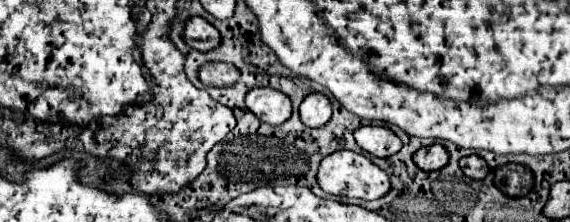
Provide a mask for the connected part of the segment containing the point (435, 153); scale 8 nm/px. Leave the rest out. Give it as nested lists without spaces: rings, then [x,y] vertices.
[[[430,145],[422,147],[414,153],[414,163],[422,171],[436,171],[442,169],[448,163],[448,151],[442,145]]]

